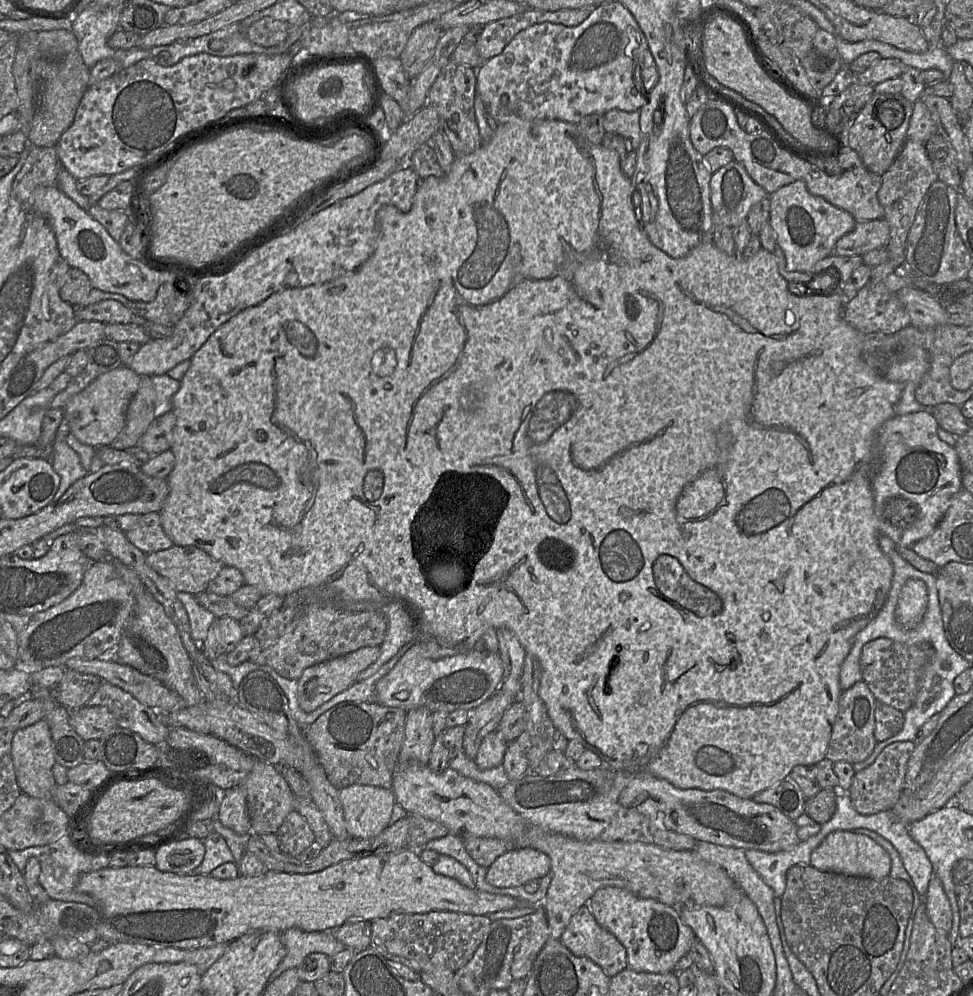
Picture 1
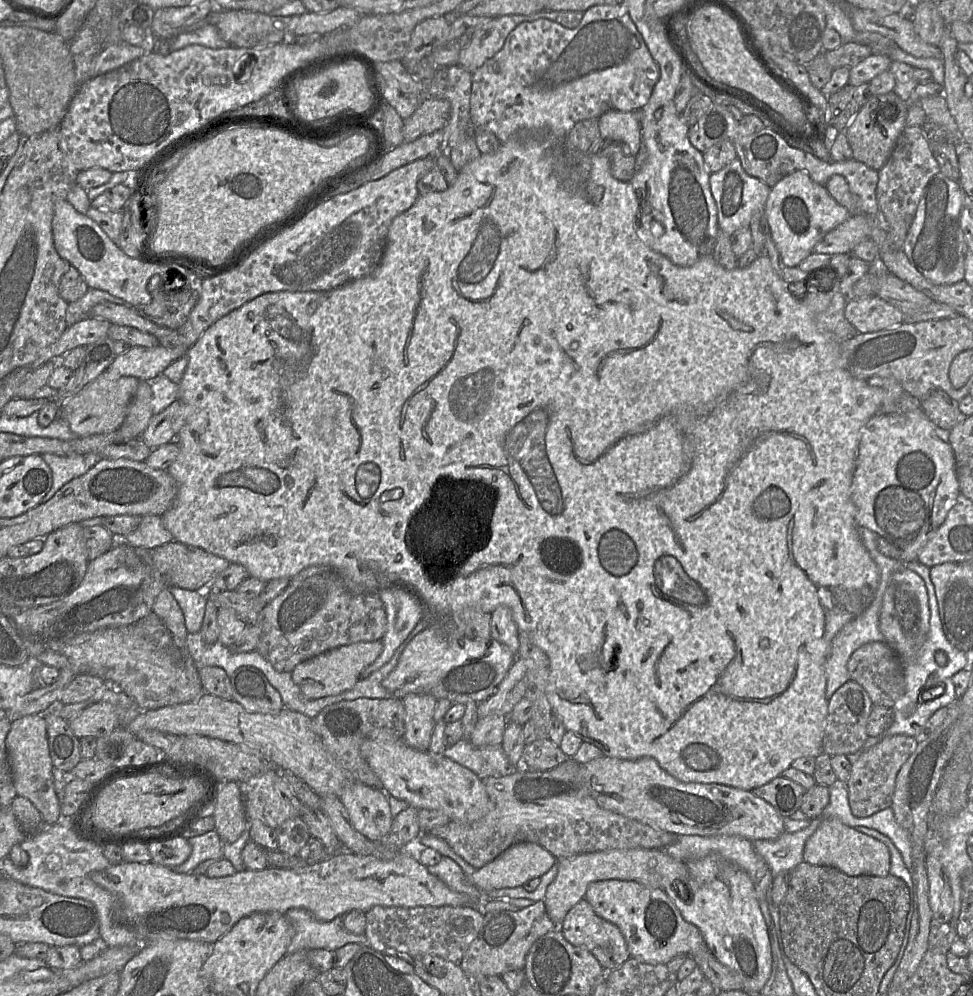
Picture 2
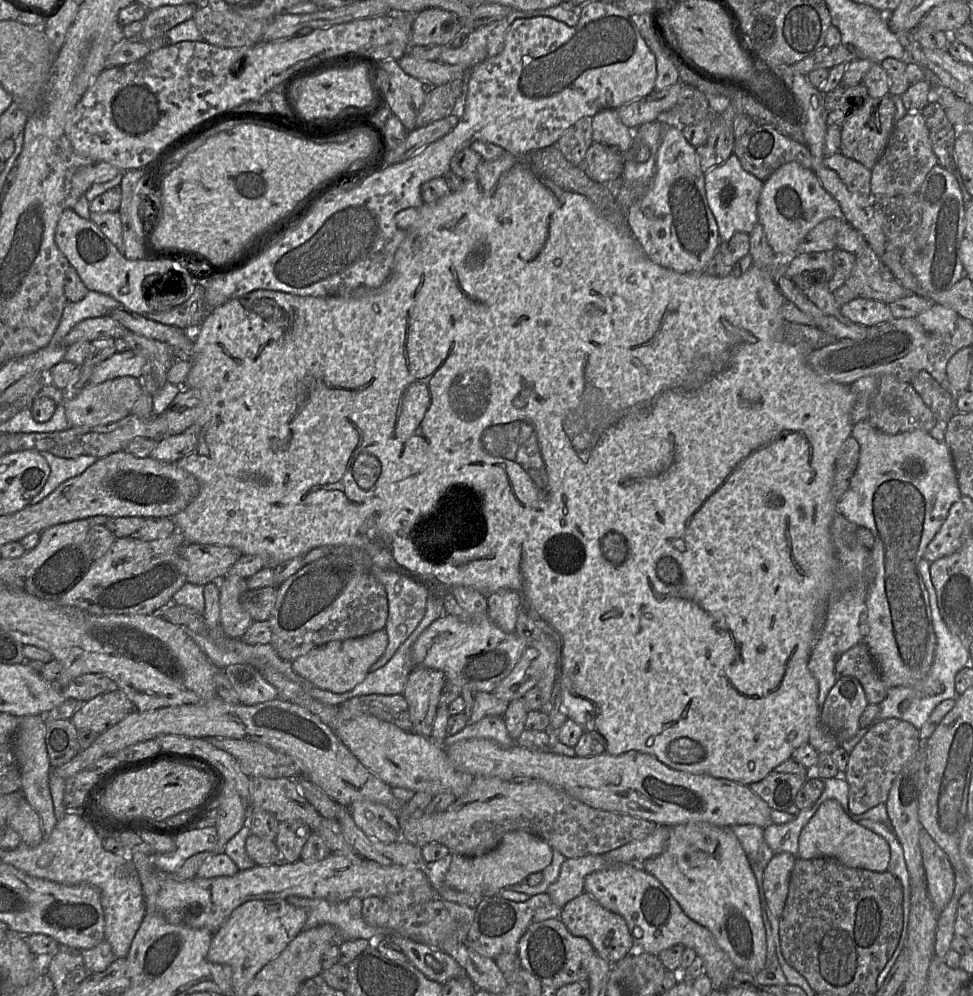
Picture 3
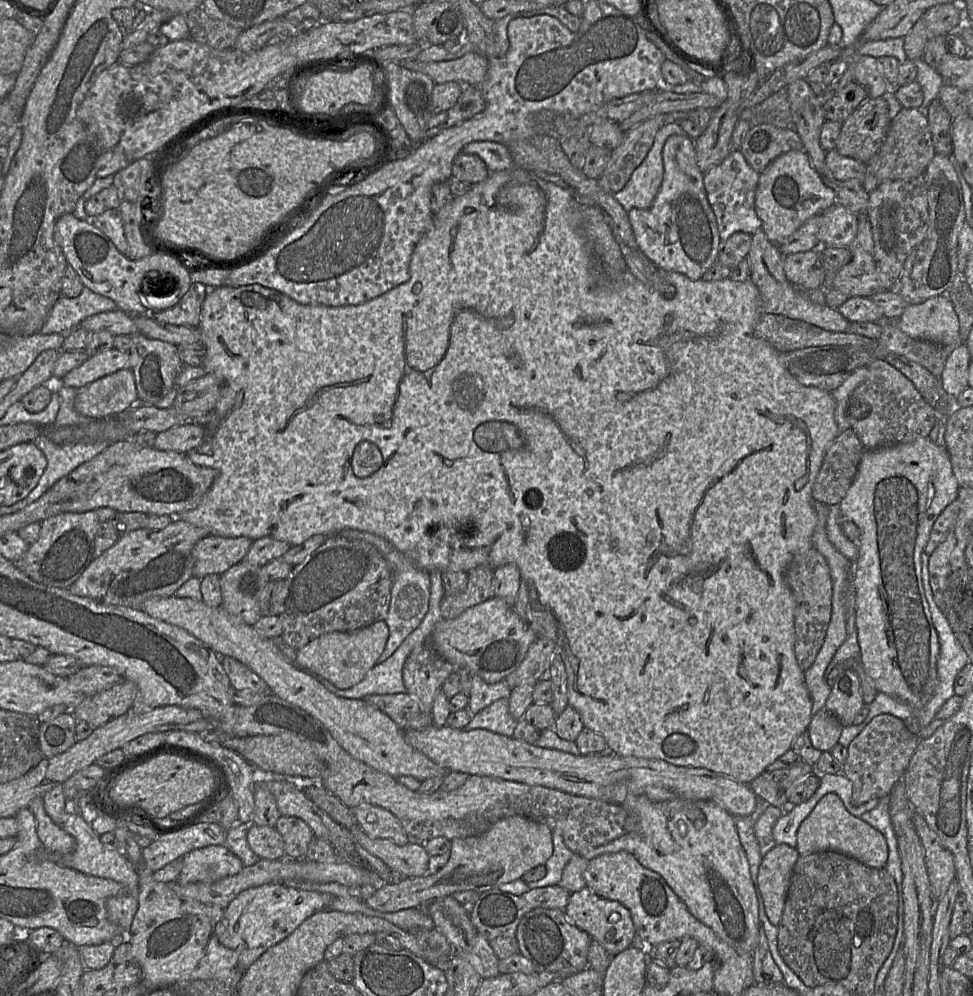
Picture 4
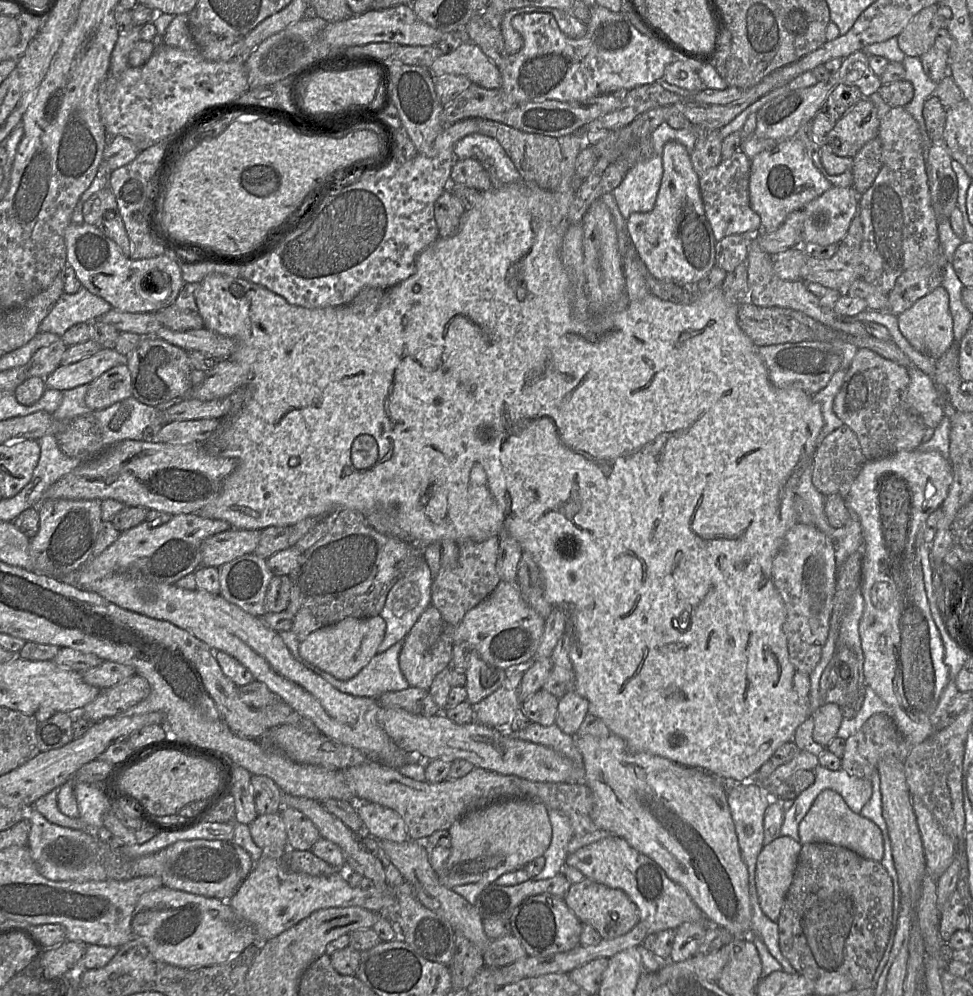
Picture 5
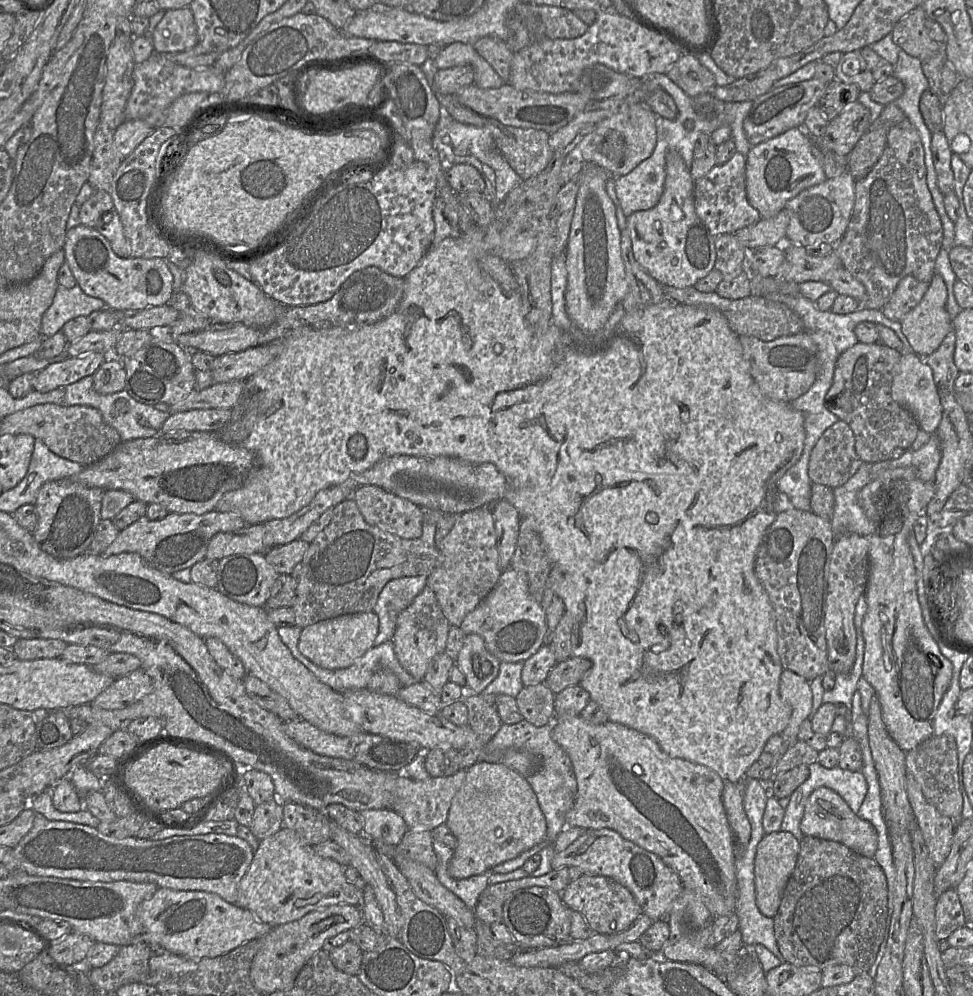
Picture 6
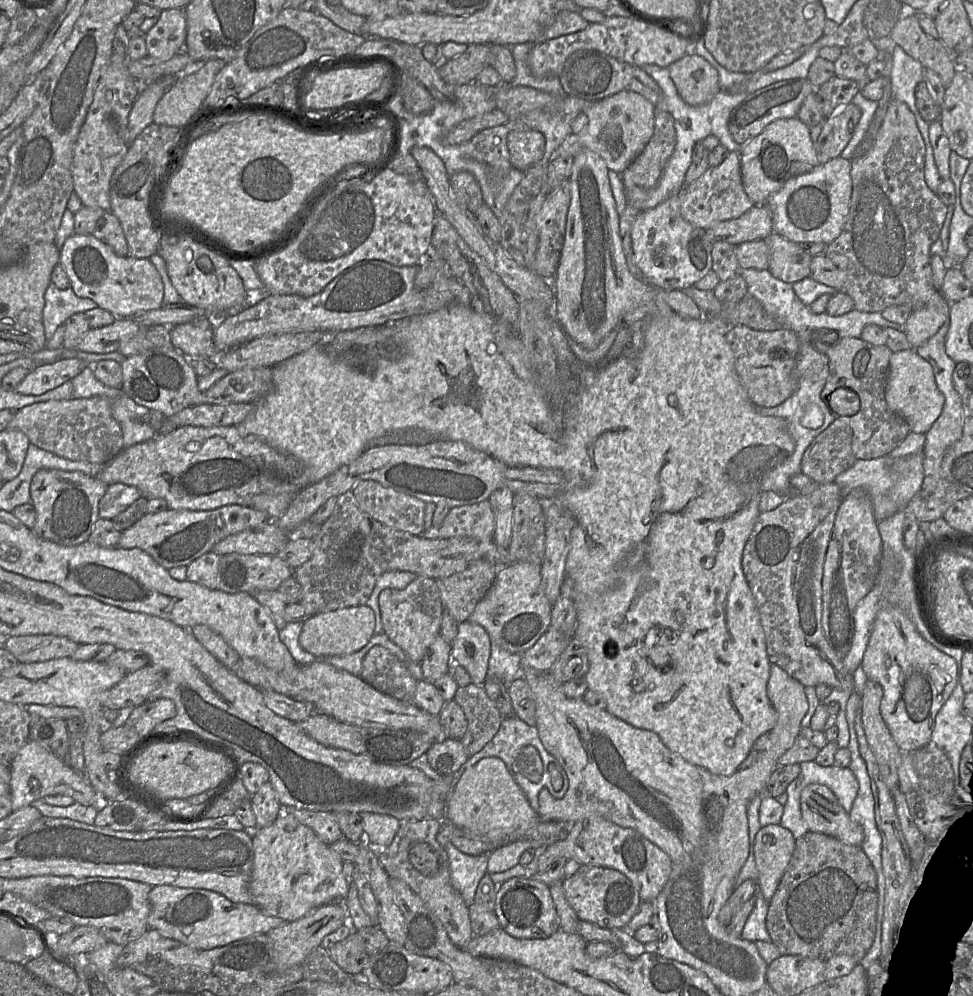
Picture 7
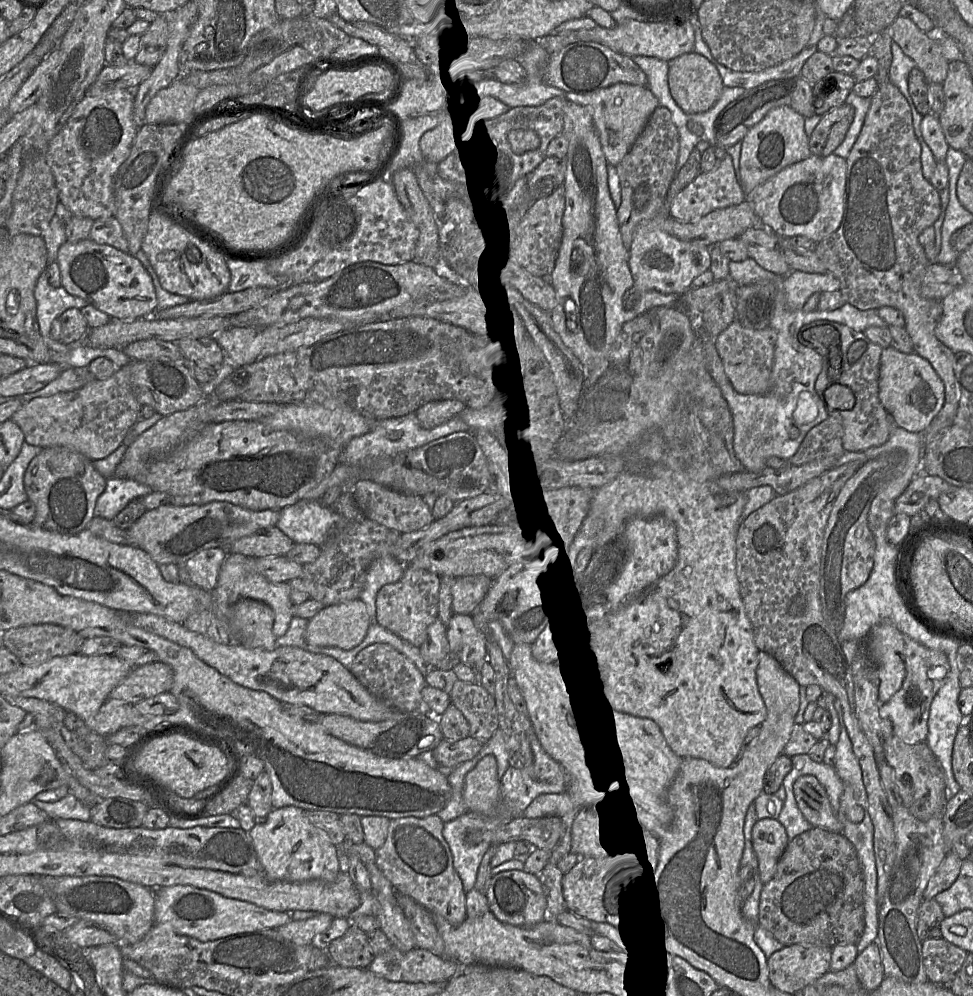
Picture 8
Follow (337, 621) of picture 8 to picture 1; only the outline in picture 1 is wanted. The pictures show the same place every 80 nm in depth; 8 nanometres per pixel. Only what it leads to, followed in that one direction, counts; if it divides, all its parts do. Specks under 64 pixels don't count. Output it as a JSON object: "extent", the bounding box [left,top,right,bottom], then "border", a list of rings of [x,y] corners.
{"extent":[298,646,380,713],"border":[[[379,646],[363,647],[350,654],[306,668],[298,682],[298,704],[307,713],[317,709],[338,693],[352,685],[358,674],[376,661],[380,654]]]}

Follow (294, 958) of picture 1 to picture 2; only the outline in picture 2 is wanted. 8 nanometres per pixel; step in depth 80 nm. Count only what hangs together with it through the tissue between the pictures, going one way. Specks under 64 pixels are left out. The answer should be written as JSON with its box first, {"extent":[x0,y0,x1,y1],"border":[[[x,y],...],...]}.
{"extent":[287,908,366,954],"border":[[[301,908],[289,909],[287,920],[294,928],[294,935],[287,948],[291,954],[299,950],[327,949],[334,952],[348,943],[366,944],[366,935],[348,931],[343,916],[331,921],[321,921],[309,911]]]}

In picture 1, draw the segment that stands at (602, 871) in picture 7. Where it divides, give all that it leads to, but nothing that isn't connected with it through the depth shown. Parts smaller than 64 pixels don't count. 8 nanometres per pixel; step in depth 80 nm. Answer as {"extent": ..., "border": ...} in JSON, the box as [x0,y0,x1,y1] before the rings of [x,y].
{"extent":[560,905,627,978],"border":[[[587,905],[571,917],[560,940],[573,955],[592,960],[609,978],[627,968],[625,947],[596,922]]]}

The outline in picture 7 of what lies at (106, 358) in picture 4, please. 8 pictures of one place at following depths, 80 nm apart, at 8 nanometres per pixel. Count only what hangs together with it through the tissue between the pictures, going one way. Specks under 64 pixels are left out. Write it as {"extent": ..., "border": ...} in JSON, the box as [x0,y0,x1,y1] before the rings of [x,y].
{"extent":[15,358,89,395],"border":[[[68,358],[39,365],[29,371],[17,385],[15,392],[40,395],[73,379],[89,364],[79,358]]]}

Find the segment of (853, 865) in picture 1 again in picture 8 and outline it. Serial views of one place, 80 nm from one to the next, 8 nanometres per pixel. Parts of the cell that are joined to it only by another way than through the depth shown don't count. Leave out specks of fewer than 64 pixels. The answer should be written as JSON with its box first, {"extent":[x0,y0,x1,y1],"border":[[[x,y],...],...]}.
{"extent":[793,776,842,832],"border":[[[800,776],[794,782],[793,791],[799,810],[814,828],[842,832],[842,823],[832,809],[824,787],[816,777]]]}

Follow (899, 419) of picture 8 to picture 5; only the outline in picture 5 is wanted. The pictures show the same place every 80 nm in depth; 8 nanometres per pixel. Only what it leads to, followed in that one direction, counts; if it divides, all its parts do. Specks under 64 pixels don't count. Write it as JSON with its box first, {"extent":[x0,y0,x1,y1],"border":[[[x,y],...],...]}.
{"extent":[902,366,944,429],"border":[[[915,366],[907,371],[910,381],[902,393],[902,400],[919,413],[927,428],[936,429],[944,413],[935,384],[930,376]]]}

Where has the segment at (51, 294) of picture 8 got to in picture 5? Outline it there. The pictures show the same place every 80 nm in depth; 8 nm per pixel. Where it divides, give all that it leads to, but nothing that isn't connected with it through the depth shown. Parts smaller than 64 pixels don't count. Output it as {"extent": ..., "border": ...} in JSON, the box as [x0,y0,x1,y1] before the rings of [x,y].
{"extent":[39,286,112,336],"border":[[[81,286],[75,294],[64,292],[60,295],[42,320],[39,331],[62,336],[73,325],[92,322],[110,309],[112,306],[106,300]]]}

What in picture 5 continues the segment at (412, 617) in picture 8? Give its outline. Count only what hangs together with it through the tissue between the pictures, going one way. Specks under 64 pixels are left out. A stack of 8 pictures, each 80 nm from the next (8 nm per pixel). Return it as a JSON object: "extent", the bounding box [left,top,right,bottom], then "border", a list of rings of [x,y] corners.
{"extent":[399,605,452,691],"border":[[[430,605],[404,638],[399,654],[399,667],[409,686],[429,691],[436,675],[451,667],[452,647],[451,627],[444,622],[440,611]]]}

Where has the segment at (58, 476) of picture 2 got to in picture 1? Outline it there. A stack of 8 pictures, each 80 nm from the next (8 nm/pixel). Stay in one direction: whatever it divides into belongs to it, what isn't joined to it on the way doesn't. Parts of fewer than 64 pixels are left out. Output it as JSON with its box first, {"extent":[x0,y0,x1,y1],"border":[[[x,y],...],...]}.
{"extent":[50,417,88,500],"border":[[[64,417],[57,431],[50,458],[53,470],[60,478],[54,500],[61,498],[74,482],[88,474],[78,454],[68,445],[66,441],[68,434],[69,426]]]}

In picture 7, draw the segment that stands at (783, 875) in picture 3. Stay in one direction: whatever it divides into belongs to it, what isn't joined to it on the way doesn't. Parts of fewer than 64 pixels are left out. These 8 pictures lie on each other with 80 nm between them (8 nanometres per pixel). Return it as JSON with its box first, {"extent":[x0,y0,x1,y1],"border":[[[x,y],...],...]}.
{"extent":[754,824,796,902],"border":[[[780,824],[763,826],[754,841],[758,892],[769,902],[791,860],[796,839]]]}

